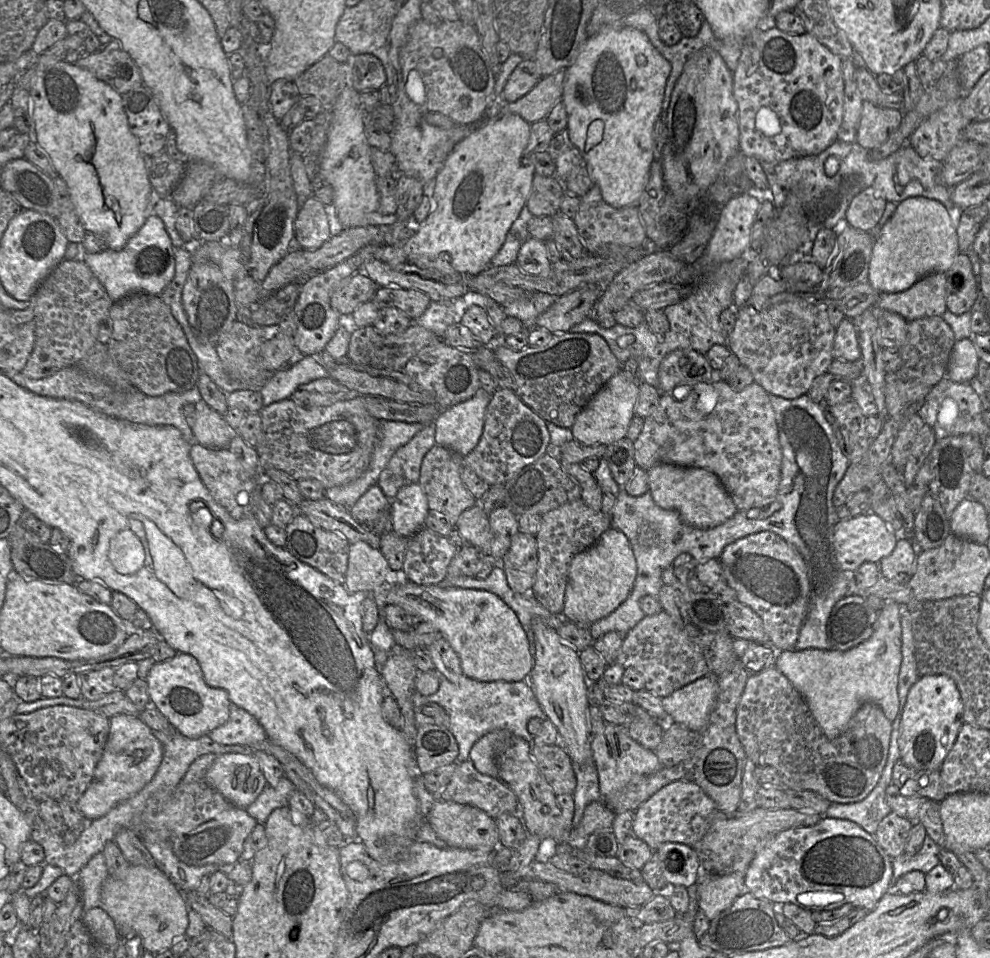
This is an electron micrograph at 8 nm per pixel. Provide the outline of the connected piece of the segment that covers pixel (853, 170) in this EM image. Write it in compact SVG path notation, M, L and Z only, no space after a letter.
M854 142L851 151L844 157L828 156L826 150L818 155L792 158L778 163L760 161L771 187L771 201L778 213L789 193L795 194L801 203L806 225L811 237L823 229L839 229L844 222L847 208L852 199L861 191L873 188L880 191L886 199L884 213L871 233L877 236L880 229L891 218L896 206L911 197L926 197L938 200L952 210L951 189L941 182L943 162L925 159L908 145L903 145L888 157L874 161L869 150Z

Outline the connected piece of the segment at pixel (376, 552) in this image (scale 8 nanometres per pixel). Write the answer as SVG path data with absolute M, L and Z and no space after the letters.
M363 541L349 544L347 571L345 573L344 587L349 592L372 591L384 582L397 583L403 577L396 577L389 568L388 563L379 549L374 549L371 545Z

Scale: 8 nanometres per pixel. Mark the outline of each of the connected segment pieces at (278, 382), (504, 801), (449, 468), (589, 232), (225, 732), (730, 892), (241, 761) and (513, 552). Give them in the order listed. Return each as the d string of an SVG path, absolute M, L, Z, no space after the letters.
M304 356L271 375L259 390L263 407L288 399L300 385L325 377L328 373L317 361L317 356Z
M467 759L457 763L448 784L437 799L469 805L483 810L493 819L504 813L518 813L519 802L508 785L498 777L484 775Z
M434 445L423 457L417 482L427 498L429 510L442 514L454 528L461 513L478 504L461 481L462 458L445 446Z
M594 185L580 198L578 212L573 219L579 238L586 251L597 256L604 245L615 244L629 248L638 248L647 242L647 235L637 206L614 208L607 204L598 185Z
M234 703L230 705L230 716L227 722L212 730L208 736L216 743L241 745L248 751L256 751L254 749L259 746L259 743L267 738L258 720Z
M700 873L695 883L698 911L712 920L727 909L744 891L744 878L736 873Z
M254 752L217 755L205 781L242 809L251 805L268 785Z
M518 531L508 552L500 562L508 585L517 593L529 594L534 584L538 564L535 536Z

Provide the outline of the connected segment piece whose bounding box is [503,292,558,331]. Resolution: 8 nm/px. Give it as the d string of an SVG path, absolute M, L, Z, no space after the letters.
M533 292L508 305L504 305L503 310L506 316L519 319L523 324L523 329L528 331L536 327L535 322L537 317L557 298L548 293Z

